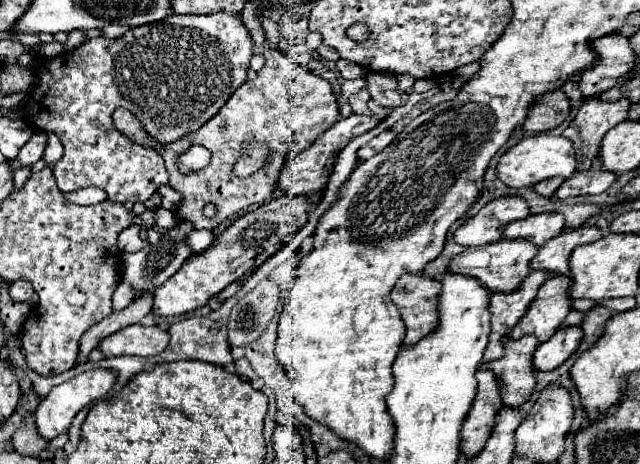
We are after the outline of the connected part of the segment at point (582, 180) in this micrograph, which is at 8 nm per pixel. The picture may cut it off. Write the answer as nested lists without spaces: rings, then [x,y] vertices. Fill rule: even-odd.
[[[596,157],[592,161],[592,167],[586,171],[576,171],[572,173],[554,193],[558,199],[566,197],[578,197],[578,195],[596,195],[604,193],[612,183],[616,181],[616,175],[610,171],[602,169],[602,161]]]

